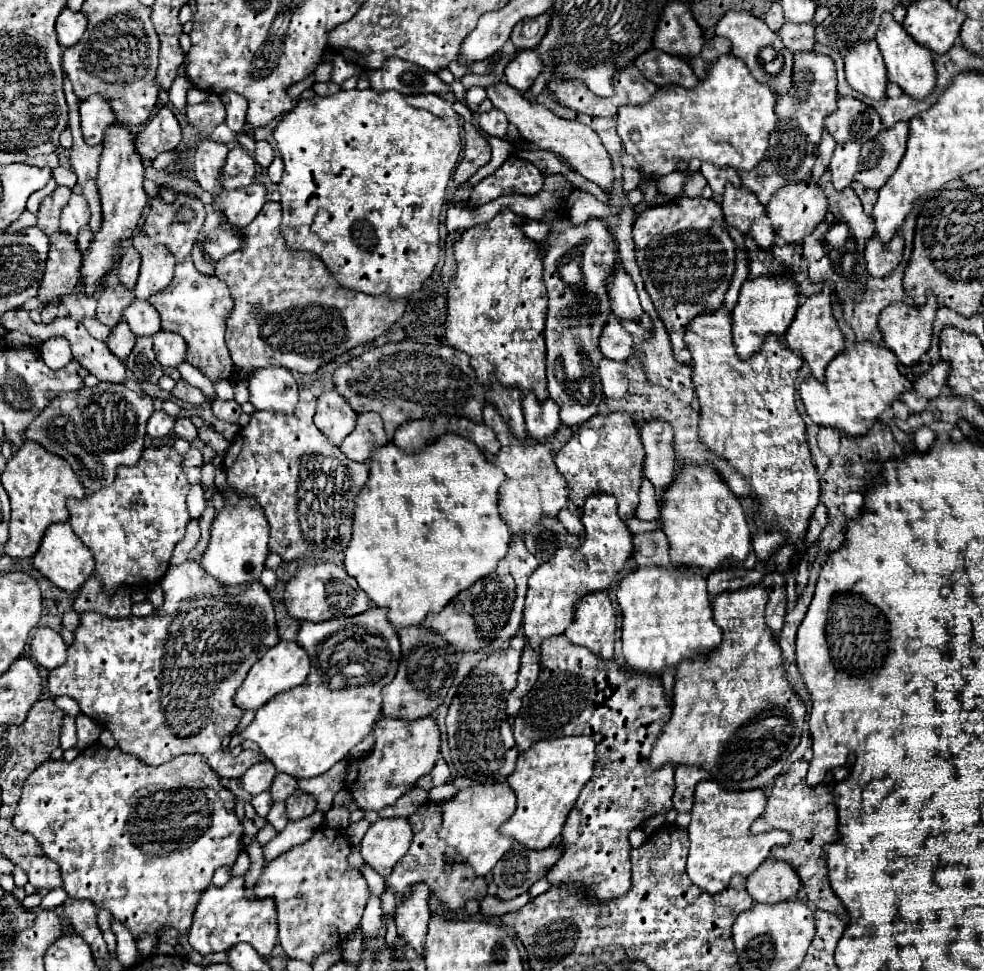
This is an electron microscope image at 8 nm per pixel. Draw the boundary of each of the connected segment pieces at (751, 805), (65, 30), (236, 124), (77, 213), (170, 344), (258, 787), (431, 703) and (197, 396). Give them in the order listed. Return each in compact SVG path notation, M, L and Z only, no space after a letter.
M702 780L696 786L692 820L688 826L690 852L686 872L690 880L706 890L708 894L722 892L734 874L748 876L752 874L770 854L770 848L780 844L786 846L790 842L790 834L786 832L764 832L752 834L750 824L764 812L766 794L762 788L752 790L724 790L716 782Z
M64 8L56 20L56 32L58 42L64 48L74 46L86 30L86 16L82 12L72 12L70 8Z
M224 90L220 94L222 98L222 104L226 108L226 126L232 130L232 132L242 132L244 128L244 122L246 122L246 110L248 110L248 102L244 96L232 92L232 90Z
M74 190L70 200L68 200L68 204L66 204L66 208L62 210L60 230L70 234L70 236L76 236L88 224L88 218L90 218L88 202L80 192Z
M160 330L158 334L154 334L154 352L156 352L156 360L162 366L176 368L186 358L186 344L182 342L182 338L178 338L178 334Z
M262 760L262 762L250 766L250 770L246 770L246 774L240 778L240 782L242 782L242 788L246 792L260 794L260 792L270 788L270 782L274 780L274 774L276 774L276 770L274 770L272 762Z
M406 626L398 630L402 660L398 666L396 678L382 690L384 696L384 716L416 720L422 716L430 716L446 698L448 686L456 674L456 650L434 630L426 626Z
M178 384L176 390L174 390L174 396L182 398L182 400L186 400L186 402L192 402L192 404L202 404L202 402L206 402L204 394L202 394L198 388L194 388L194 386L184 386L184 390L180 392L180 384Z

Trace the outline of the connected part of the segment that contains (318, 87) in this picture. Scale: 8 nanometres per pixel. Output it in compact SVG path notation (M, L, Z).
M316 82L316 84L314 84L314 92L316 92L318 96L330 96L330 94L340 92L340 86L334 84L334 82Z

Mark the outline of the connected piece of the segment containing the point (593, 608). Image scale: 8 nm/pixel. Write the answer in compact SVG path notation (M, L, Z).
M606 592L586 594L574 606L574 620L564 636L580 646L586 646L604 660L614 656L616 614Z

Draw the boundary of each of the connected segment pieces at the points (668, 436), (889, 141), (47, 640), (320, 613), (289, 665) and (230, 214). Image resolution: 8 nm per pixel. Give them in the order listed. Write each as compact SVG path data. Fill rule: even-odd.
M652 418L640 430L642 444L646 450L644 476L654 484L656 494L662 496L666 486L676 474L676 456L674 456L674 430L668 422Z
M898 122L896 126L882 130L876 138L866 142L860 152L860 166L854 174L854 180L872 190L884 186L906 152L906 140L908 122Z
M36 628L30 642L30 658L38 668L54 670L66 662L66 644L62 636L52 628Z
M324 562L302 566L288 580L286 592L284 592L284 604L286 604L286 612L294 620L308 620L308 622L324 622L330 618L348 618L348 616L362 614L366 608L370 608L370 600L358 588L354 578L350 578L342 566L324 564Z
M280 640L274 648L270 648L262 656L262 660L258 660L252 666L250 674L246 676L246 680L240 684L240 688L234 694L234 704L238 708L242 708L242 710L258 710L268 700L272 700L276 694L300 686L306 680L308 672L310 672L310 658L308 658L308 654L296 642Z
M252 182L250 186L238 190L222 190L222 194L214 200L214 208L220 210L232 226L244 228L258 216L264 202L266 202L264 186Z

